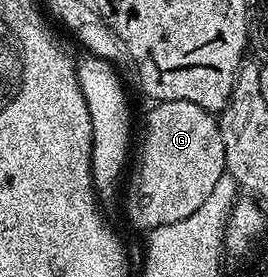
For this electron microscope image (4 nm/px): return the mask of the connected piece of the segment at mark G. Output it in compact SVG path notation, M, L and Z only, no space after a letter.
M172 99L156 102L152 107L155 108L148 113L147 124L143 127L143 152L139 155L139 164L135 172L134 167L130 172L121 199L128 221L142 233L150 233L161 225L173 225L173 221L185 221L185 217L197 213L227 170L219 120L212 112L201 109L201 105L193 105L193 101Z

